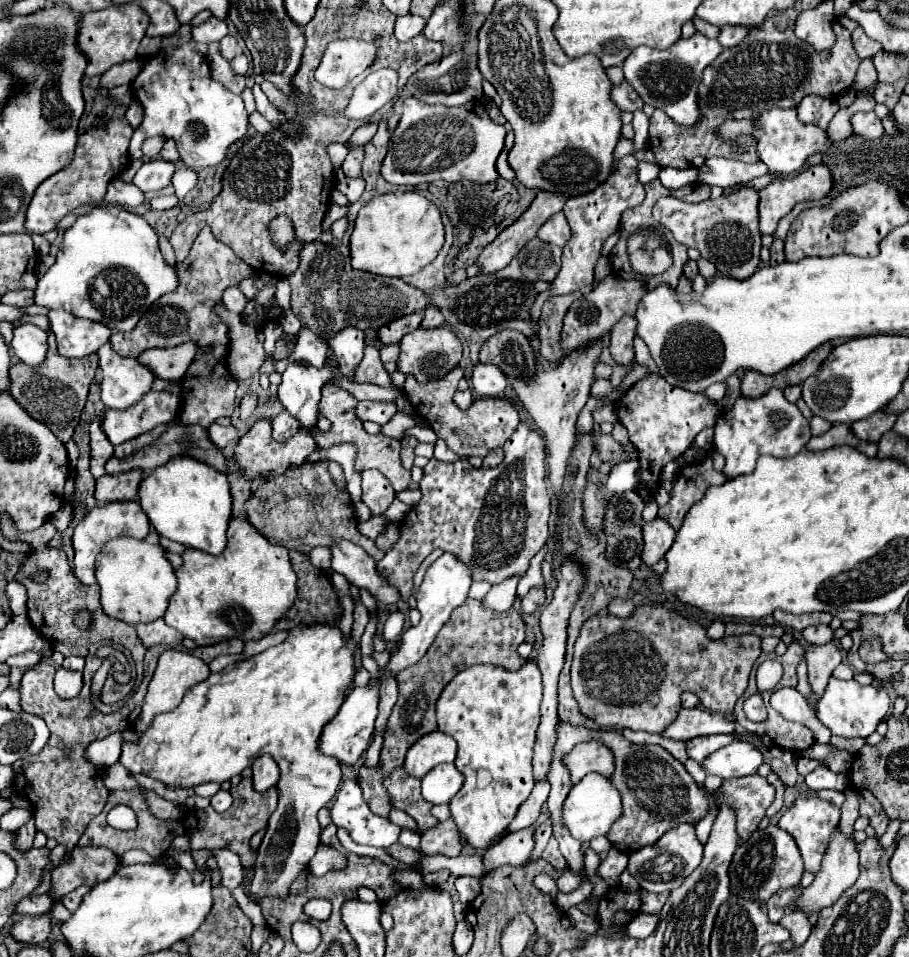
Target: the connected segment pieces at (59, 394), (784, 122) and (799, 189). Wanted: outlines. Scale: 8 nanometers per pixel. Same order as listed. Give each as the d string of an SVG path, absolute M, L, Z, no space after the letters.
M51 340L49 350L47 350L47 358L41 366L33 368L23 362L17 362L15 366L11 366L9 394L31 418L49 426L51 432L63 444L67 444L73 438L73 432L79 424L83 406L87 402L89 384L95 376L95 370L97 370L97 354L91 354L87 358L63 358L57 354L55 340Z
M769 108L767 112L763 112L763 116L759 116L757 122L747 122L747 120L735 122L733 120L733 122L725 124L719 134L725 140L735 140L741 134L753 134L757 138L757 150L759 150L761 162L765 162L769 166L769 172L779 172L779 174L795 174L807 164L809 156L813 156L817 152L821 152L825 156L833 150L833 142L829 140L829 134L815 124L799 122L795 108L791 108L791 110Z
M823 164L809 166L807 170L799 172L793 178L775 180L769 186L761 188L759 190L759 196L761 196L761 202L759 202L759 230L761 230L761 234L775 234L779 220L783 216L787 216L797 202L803 202L803 200L821 200L821 198L829 196L831 188L833 188L833 176L831 176L829 168L823 166Z

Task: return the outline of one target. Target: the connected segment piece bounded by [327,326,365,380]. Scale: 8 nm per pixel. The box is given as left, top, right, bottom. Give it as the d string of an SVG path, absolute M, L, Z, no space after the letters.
M347 326L341 332L337 332L335 336L331 336L327 340L331 352L335 354L335 358L339 360L339 370L351 380L351 370L361 362L363 358L363 332L355 326Z

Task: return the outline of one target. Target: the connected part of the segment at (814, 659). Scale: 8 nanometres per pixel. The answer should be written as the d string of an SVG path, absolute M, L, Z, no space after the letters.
M833 642L823 646L807 646L805 660L809 666L809 686L813 692L807 698L807 704L815 708L815 702L823 696L825 686L833 676L833 670L841 664L841 652Z

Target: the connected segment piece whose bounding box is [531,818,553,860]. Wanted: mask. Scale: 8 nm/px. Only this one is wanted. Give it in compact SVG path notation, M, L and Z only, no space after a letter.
M547 818L547 820L541 820L541 822L537 824L537 844L535 844L535 852L533 852L531 860L537 860L537 858L541 858L541 852L545 850L545 846L547 846L547 840L551 838L551 834L553 834L551 820L549 820L549 818Z

